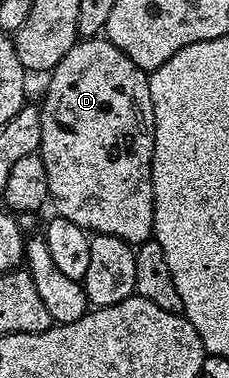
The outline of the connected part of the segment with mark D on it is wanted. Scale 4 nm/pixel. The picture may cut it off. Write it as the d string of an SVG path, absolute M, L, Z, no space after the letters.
M82 38L60 58L54 71L49 73L50 85L46 88L46 97L40 103L40 146L38 152L44 162L44 170L48 178L49 199L54 200L57 215L68 218L68 222L76 222L76 226L85 228L91 234L115 236L125 240L131 246L143 244L154 234L154 195L150 181L150 163L154 153L154 107L150 97L150 82L147 73L132 62L120 49L105 38Z

